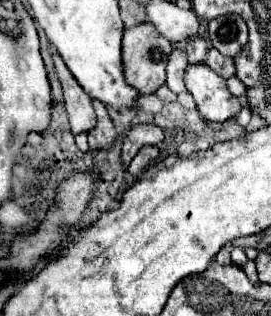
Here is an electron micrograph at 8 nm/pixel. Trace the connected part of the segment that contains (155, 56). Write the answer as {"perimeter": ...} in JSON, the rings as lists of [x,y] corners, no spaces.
{"perimeter":[[[142,22],[134,28],[124,30],[122,54],[124,54],[126,82],[130,82],[130,86],[138,88],[138,92],[142,92],[142,94],[156,92],[166,82],[166,64],[168,64],[170,52],[172,52],[172,44],[162,34],[158,34],[154,24],[150,24],[150,22]]]}

